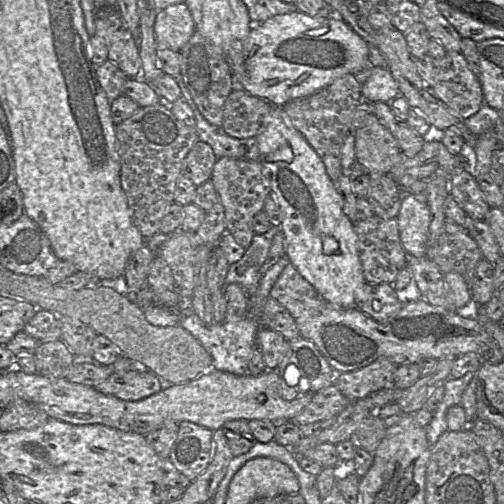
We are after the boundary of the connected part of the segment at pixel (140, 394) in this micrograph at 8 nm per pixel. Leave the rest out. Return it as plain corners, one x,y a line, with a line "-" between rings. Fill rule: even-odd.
134,370
113,372
94,388
125,401
138,401
162,390
156,374

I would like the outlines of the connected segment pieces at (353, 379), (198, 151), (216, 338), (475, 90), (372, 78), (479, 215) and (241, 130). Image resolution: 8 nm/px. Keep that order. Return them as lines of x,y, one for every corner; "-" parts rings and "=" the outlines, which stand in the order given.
386,357
352,372
337,373
335,386
351,401
363,399
387,386
393,386
393,377
398,365
=
199,140
184,158
181,175
198,187
210,180
216,160
212,148
=
281,257
262,276
255,294
249,297
249,310
247,315
237,321
226,321
205,326
200,318
192,311
185,313
179,325
194,336
210,354
212,358
212,369
235,375
246,375
248,373
248,363
252,352
256,348
256,333
260,328
260,312
270,291
277,281
284,268
290,263
289,259
=
446,52
440,66
434,67
433,84
429,88
436,98
441,100
455,116
462,120
474,115
484,103
479,79
469,69
466,59
460,52
=
372,67
371,74
361,86
363,101
371,103
392,101
399,94
399,87
386,67
=
466,170
449,178
449,193
466,214
475,220
485,220
490,210
477,180
=
235,87
227,97
223,107
223,123
221,128
230,137
245,139
256,137
261,128
263,118
272,109
273,105
256,96
252,96
240,87

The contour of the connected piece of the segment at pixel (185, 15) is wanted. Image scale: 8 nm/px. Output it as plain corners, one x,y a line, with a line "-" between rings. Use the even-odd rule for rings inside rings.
184,2
157,12
154,23
156,50
180,52
194,32
195,24

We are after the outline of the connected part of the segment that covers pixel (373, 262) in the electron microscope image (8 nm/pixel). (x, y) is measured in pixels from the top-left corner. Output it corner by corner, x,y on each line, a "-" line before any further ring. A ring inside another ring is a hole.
373,215
353,224
358,237
358,252
366,283
393,284
399,271
407,264
407,253
400,241
397,219

